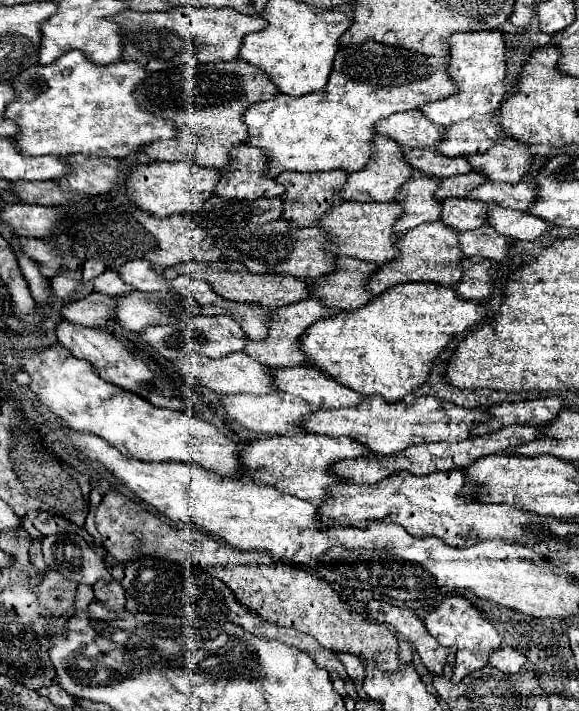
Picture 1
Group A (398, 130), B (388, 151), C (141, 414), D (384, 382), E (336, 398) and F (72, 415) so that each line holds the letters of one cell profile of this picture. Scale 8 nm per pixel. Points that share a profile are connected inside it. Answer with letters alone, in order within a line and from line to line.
A
B
C F
D
E

